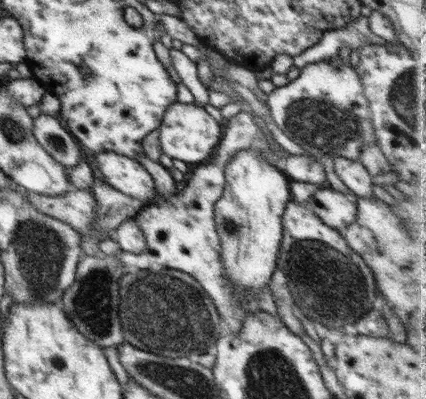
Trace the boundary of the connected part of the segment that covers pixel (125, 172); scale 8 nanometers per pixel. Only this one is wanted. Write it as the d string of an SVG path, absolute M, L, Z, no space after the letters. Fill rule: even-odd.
M101 151L94 156L98 169L114 189L145 204L158 196L153 177L138 160L112 151Z

